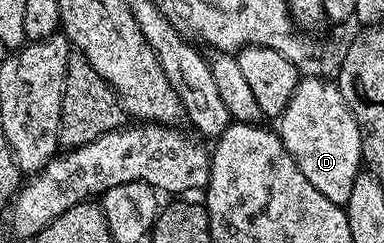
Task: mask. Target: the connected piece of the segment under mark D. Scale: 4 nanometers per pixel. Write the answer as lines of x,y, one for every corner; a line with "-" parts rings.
313,76
302,77
296,86
291,99
288,100
285,109
280,115
277,131
283,140
284,147
291,153
292,159
319,192
335,203
344,207
349,196
351,196
352,185
355,184
357,175
362,171
363,159
361,156
361,129
343,100
342,92
334,81
321,80

